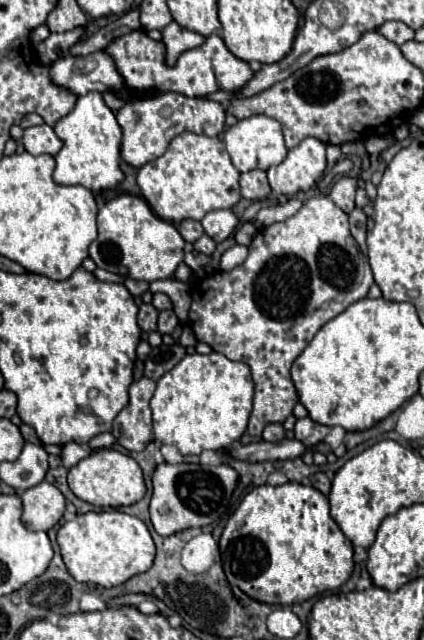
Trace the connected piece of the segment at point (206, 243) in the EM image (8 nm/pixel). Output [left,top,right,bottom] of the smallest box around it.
[194,235,216,257]

